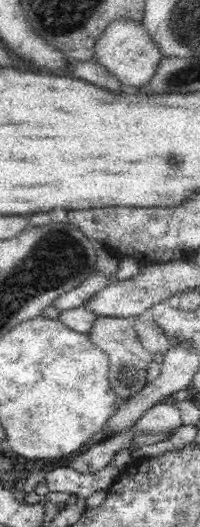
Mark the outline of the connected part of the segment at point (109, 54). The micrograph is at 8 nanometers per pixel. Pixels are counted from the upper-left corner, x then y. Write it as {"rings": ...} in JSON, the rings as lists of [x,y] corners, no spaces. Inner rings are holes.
{"rings":[[[125,17],[106,26],[106,31],[96,41],[93,54],[93,60],[128,86],[144,86],[154,76],[163,57],[142,23],[125,20]]]}

